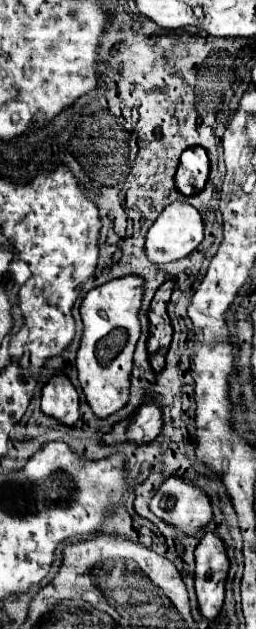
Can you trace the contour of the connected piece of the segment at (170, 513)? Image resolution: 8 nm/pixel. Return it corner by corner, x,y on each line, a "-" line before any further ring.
171,476
151,498
151,512
181,536
197,536
213,520
209,498
193,484

